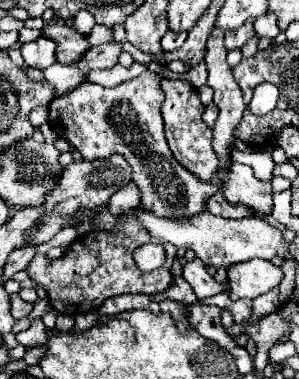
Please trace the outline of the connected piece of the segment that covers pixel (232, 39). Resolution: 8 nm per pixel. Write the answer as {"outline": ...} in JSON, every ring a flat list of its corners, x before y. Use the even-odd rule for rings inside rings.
{"outline":[[248,19,248,23,244,23,244,27,238,27,236,31,226,31,226,49,242,47,254,35,252,23,254,23,254,19]]}

